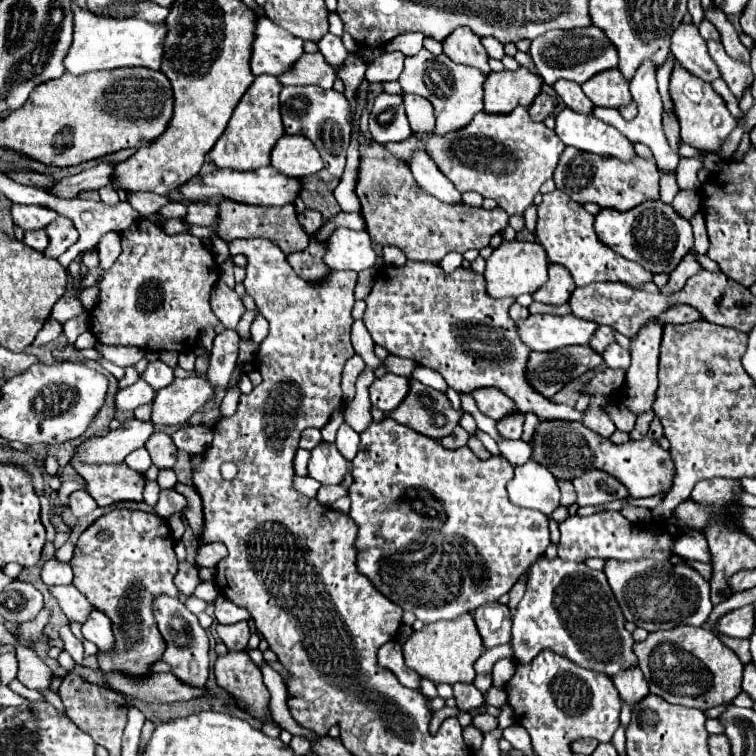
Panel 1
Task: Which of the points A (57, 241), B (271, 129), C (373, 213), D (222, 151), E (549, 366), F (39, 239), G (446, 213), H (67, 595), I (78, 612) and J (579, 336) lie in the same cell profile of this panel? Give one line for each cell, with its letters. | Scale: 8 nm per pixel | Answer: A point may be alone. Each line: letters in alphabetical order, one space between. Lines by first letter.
A
B D
C G
E
F
H I
J

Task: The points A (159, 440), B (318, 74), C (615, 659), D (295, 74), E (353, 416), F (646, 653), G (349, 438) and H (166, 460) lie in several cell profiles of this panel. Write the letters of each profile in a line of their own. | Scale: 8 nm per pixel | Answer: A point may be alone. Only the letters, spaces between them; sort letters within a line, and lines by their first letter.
A H
B D
C
E
F
G

